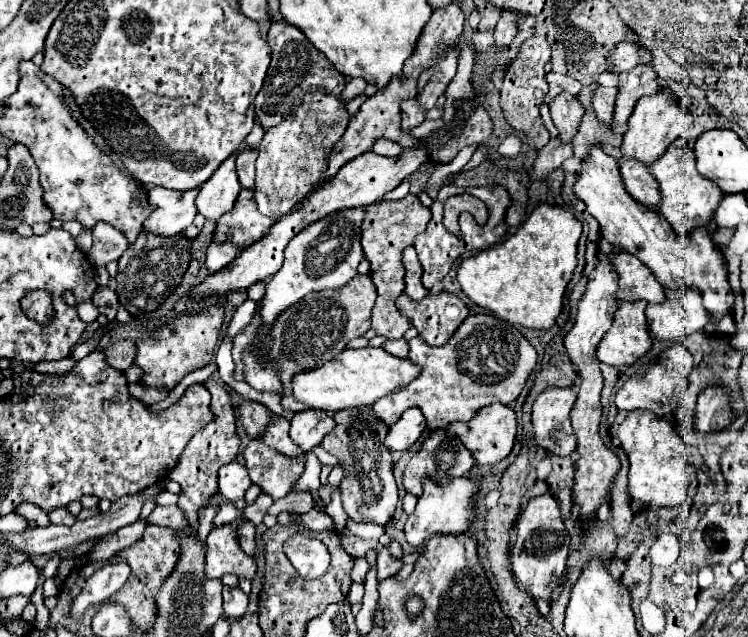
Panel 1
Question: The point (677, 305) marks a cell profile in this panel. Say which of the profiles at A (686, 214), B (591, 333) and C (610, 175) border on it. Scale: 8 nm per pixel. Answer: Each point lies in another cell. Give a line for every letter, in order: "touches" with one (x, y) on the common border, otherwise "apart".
A: apart
B: apart
C: touches (700, 294)

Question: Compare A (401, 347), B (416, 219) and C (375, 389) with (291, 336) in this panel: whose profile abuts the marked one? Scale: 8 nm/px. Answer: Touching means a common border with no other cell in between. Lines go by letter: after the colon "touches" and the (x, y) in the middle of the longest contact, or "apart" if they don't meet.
A: apart
B: touches (375, 300)
C: touches (313, 368)

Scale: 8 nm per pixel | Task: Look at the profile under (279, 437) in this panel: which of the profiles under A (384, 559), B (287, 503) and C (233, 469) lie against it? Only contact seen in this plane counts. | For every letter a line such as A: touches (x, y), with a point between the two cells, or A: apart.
A: apart
B: apart
C: apart

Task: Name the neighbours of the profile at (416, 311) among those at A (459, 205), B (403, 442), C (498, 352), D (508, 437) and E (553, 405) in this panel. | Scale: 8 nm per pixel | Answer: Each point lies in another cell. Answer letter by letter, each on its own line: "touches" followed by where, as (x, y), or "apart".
A: apart
B: apart
C: touches (447, 340)
D: apart
E: apart

